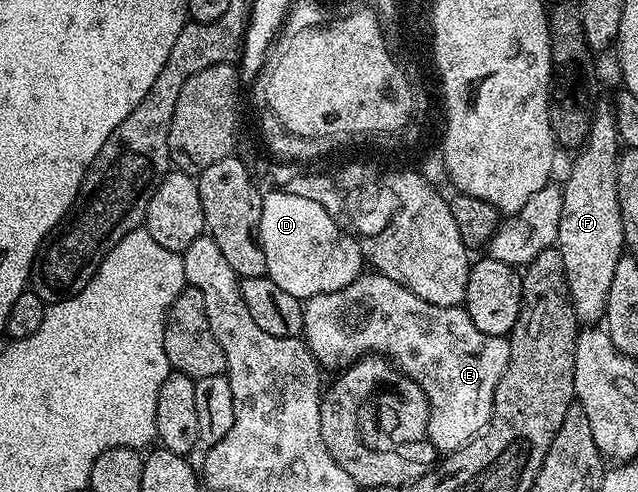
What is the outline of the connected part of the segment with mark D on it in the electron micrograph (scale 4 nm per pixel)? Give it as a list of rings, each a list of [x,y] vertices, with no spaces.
[[[271,189],[263,195],[261,209],[263,214],[263,244],[261,249],[265,253],[267,278],[285,289],[293,297],[304,301],[317,297],[321,293],[333,293],[349,285],[364,270],[365,260],[359,248],[359,239],[356,236],[346,235],[339,226],[340,220],[329,217],[317,201],[308,201],[305,197],[297,197],[286,189]]]

